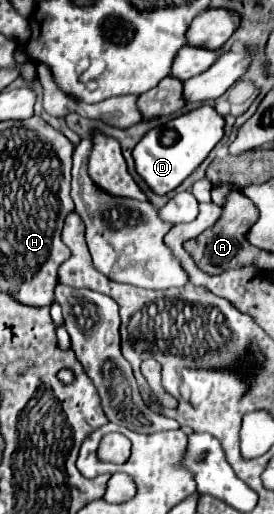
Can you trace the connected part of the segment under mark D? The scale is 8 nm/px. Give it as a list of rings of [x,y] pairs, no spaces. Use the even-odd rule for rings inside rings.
[[[207,104],[187,114],[181,114],[177,118],[163,120],[155,128],[151,128],[133,150],[137,174],[157,194],[167,194],[175,190],[209,156],[215,144],[223,138],[223,126],[225,126],[223,116],[219,116],[217,110]]]

